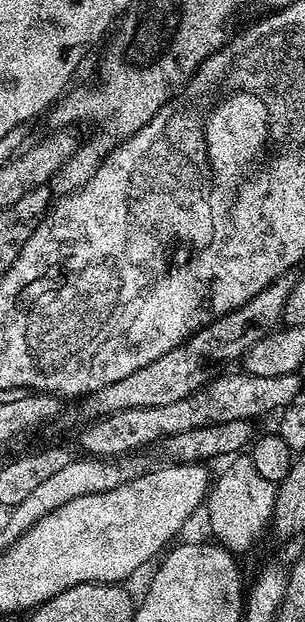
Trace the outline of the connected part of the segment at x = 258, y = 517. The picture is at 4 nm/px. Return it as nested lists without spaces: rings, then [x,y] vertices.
[[[239,454],[229,461],[222,477],[213,481],[204,501],[204,513],[210,523],[210,532],[215,541],[235,554],[246,552],[262,536],[262,531],[271,527],[274,519],[274,493],[276,485],[268,478],[256,474],[249,455]]]

